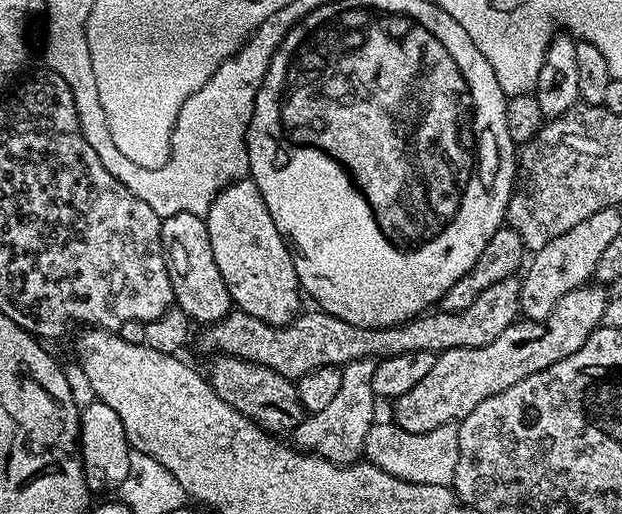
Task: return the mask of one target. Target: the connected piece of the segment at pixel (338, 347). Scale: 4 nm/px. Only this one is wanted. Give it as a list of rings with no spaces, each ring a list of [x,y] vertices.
[[[514,276],[499,280],[499,284],[491,284],[491,288],[484,290],[463,312],[438,309],[402,325],[380,326],[378,330],[347,324],[320,308],[313,308],[310,314],[305,313],[298,313],[287,326],[272,326],[234,308],[223,320],[204,327],[205,335],[201,342],[212,352],[263,364],[263,368],[271,368],[279,372],[279,376],[290,380],[307,376],[307,372],[315,372],[315,368],[340,368],[360,358],[376,356],[382,360],[411,352],[438,355],[451,348],[483,348],[483,344],[491,344],[491,340],[507,332],[512,322],[518,321],[521,314],[521,278]]]

